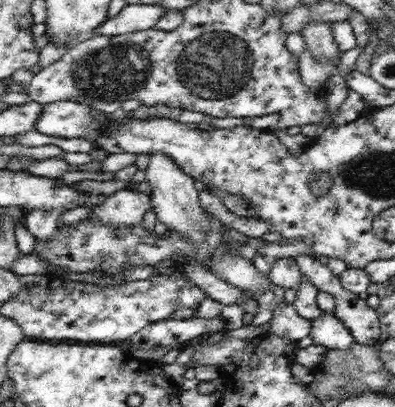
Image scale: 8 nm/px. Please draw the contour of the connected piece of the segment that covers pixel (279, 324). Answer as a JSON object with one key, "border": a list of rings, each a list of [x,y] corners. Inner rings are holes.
{"border":[[[279,301],[273,305],[271,320],[271,335],[280,337],[285,341],[296,343],[303,337],[307,337],[310,321],[299,317],[294,303]]]}

